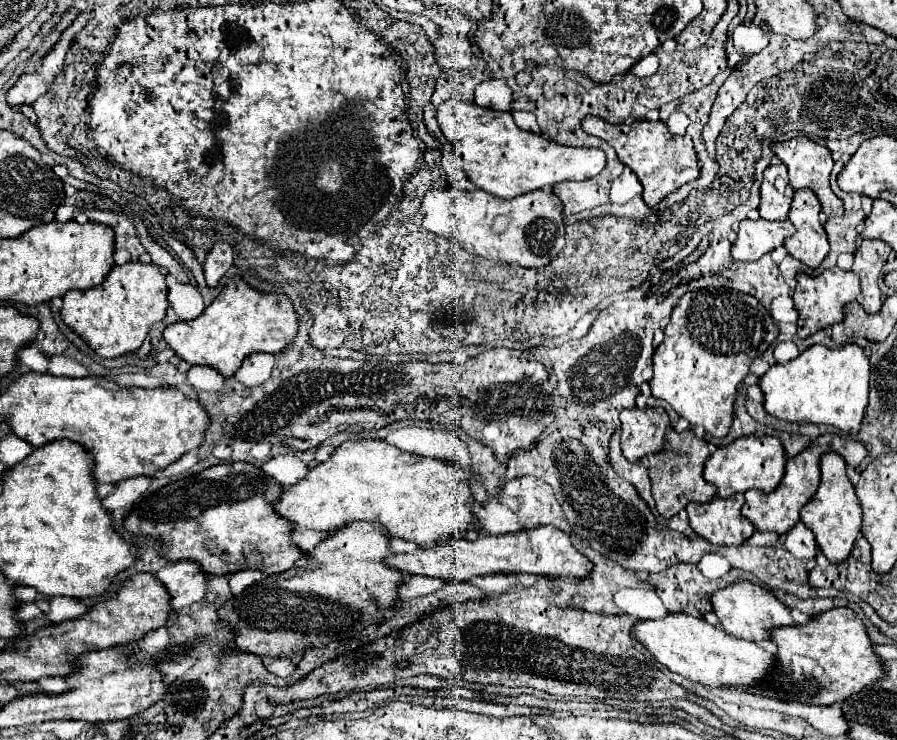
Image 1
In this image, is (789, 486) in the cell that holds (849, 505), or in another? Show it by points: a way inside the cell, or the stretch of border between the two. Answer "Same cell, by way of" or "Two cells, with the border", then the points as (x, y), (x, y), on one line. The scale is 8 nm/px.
Two cells, with the border (800, 521), (801, 508), (811, 500), (819, 487), (819, 464), (821, 458), (825, 454), (836, 452), (845, 460), (847, 466)

